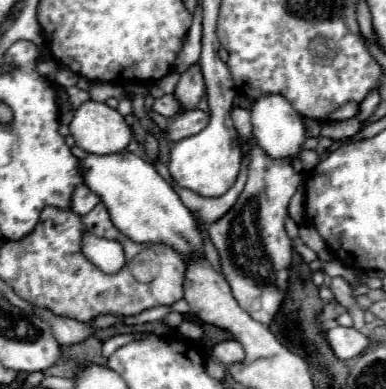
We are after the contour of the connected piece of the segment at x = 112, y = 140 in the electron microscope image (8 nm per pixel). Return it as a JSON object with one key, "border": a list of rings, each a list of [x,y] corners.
{"border":[[[85,101],[73,115],[69,131],[87,153],[111,155],[123,151],[131,141],[131,129],[117,109],[99,101]]]}

